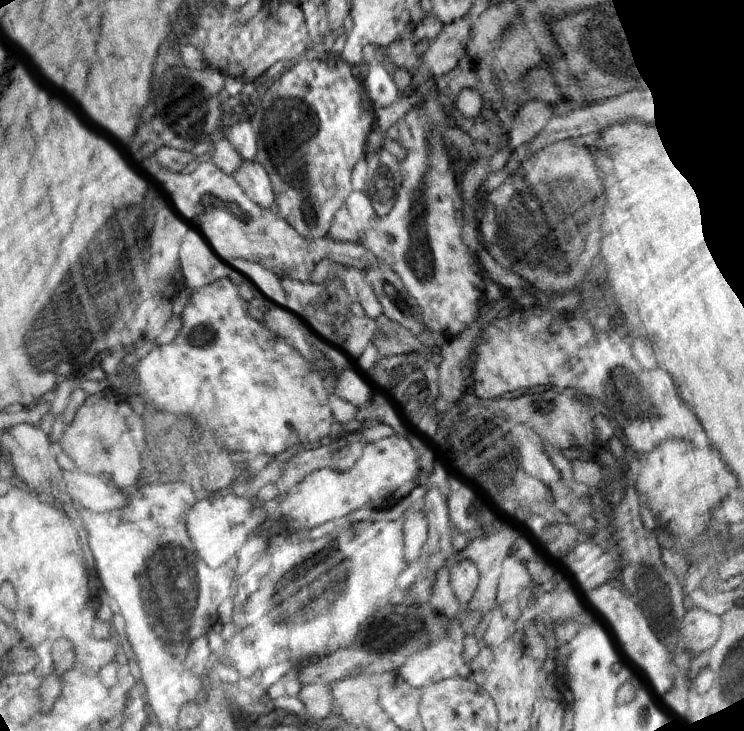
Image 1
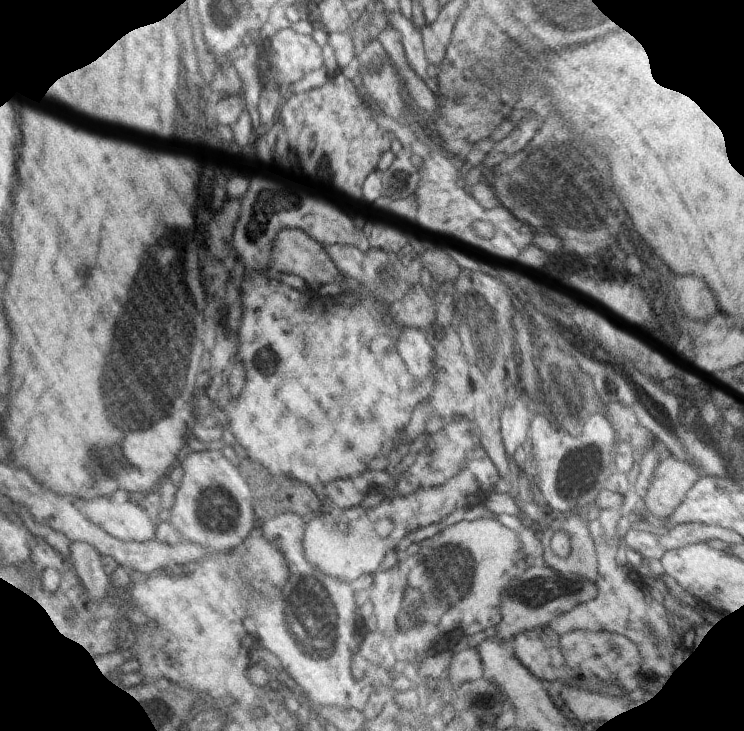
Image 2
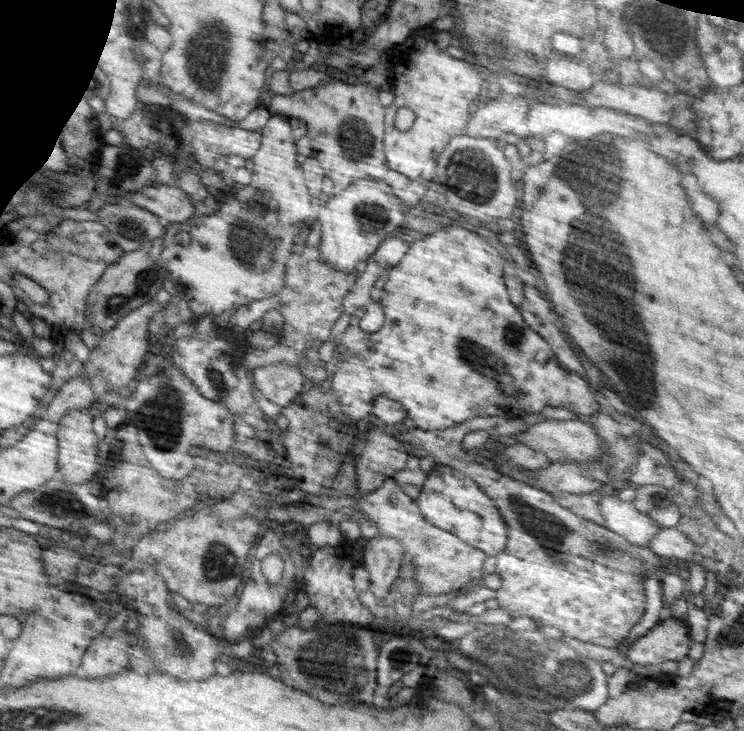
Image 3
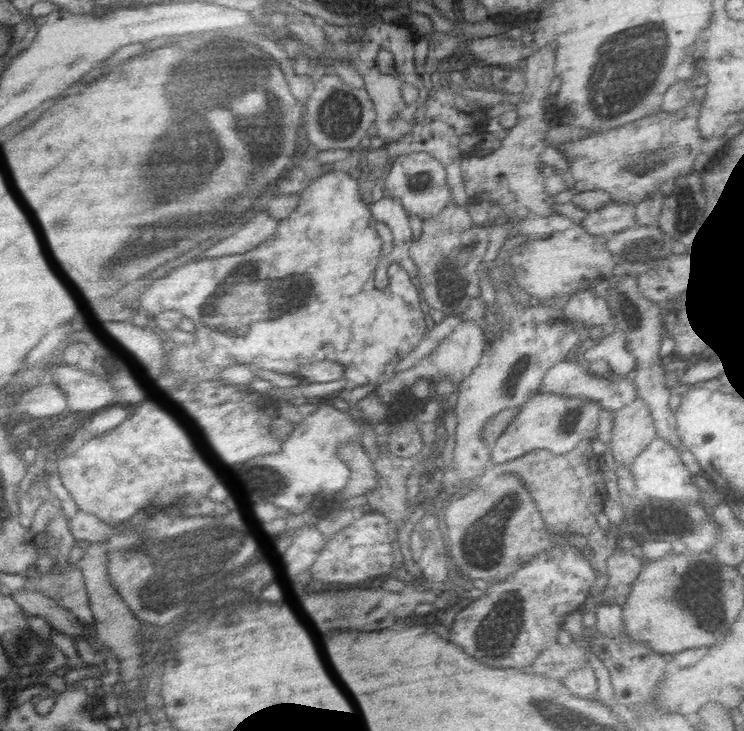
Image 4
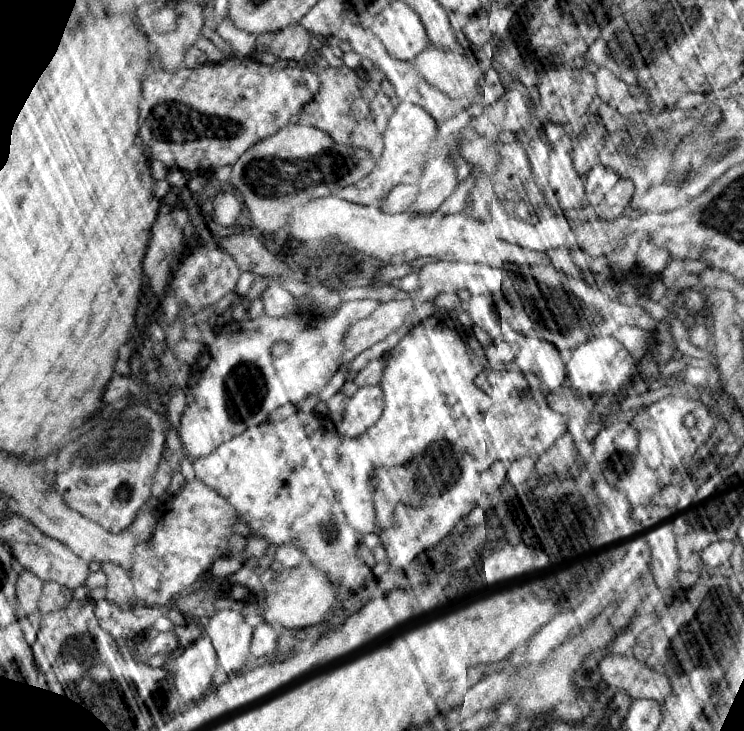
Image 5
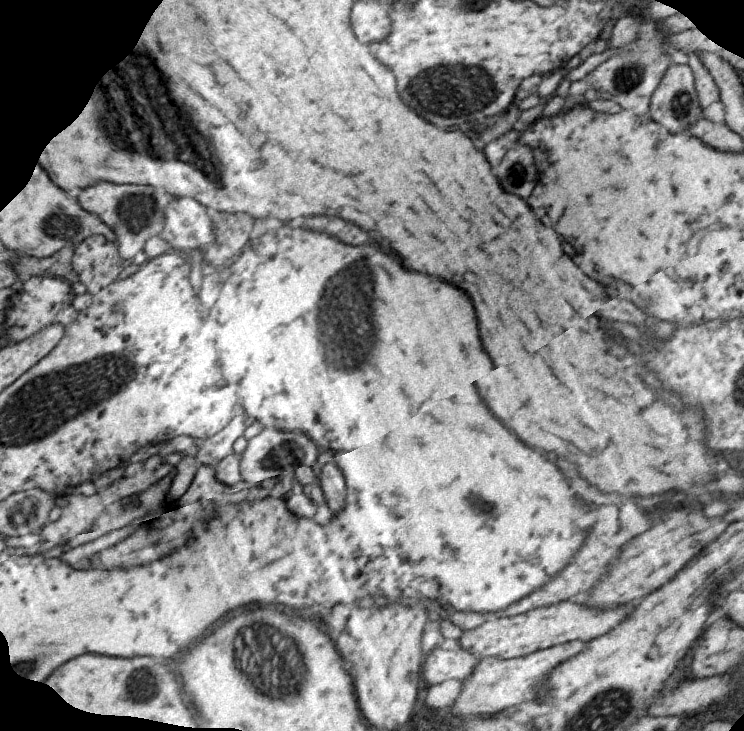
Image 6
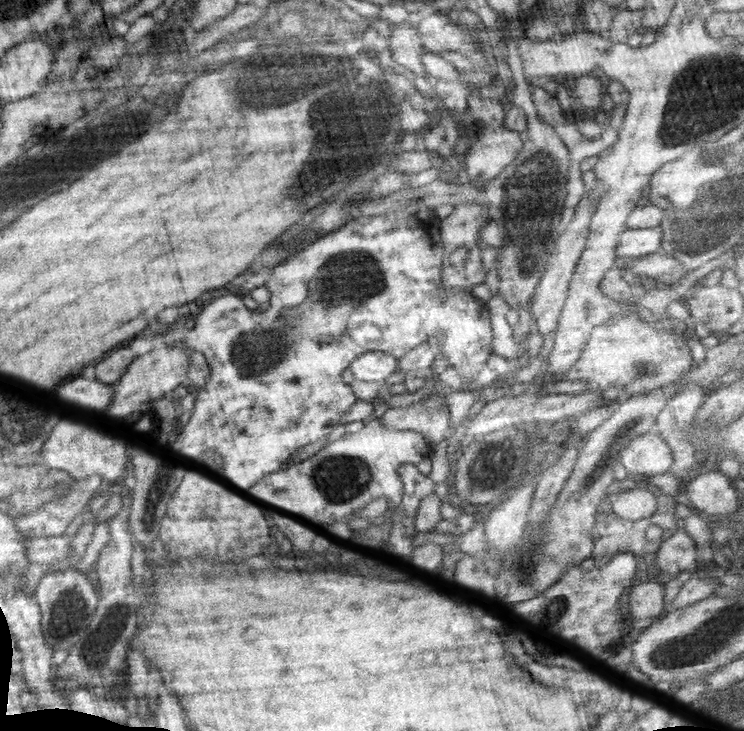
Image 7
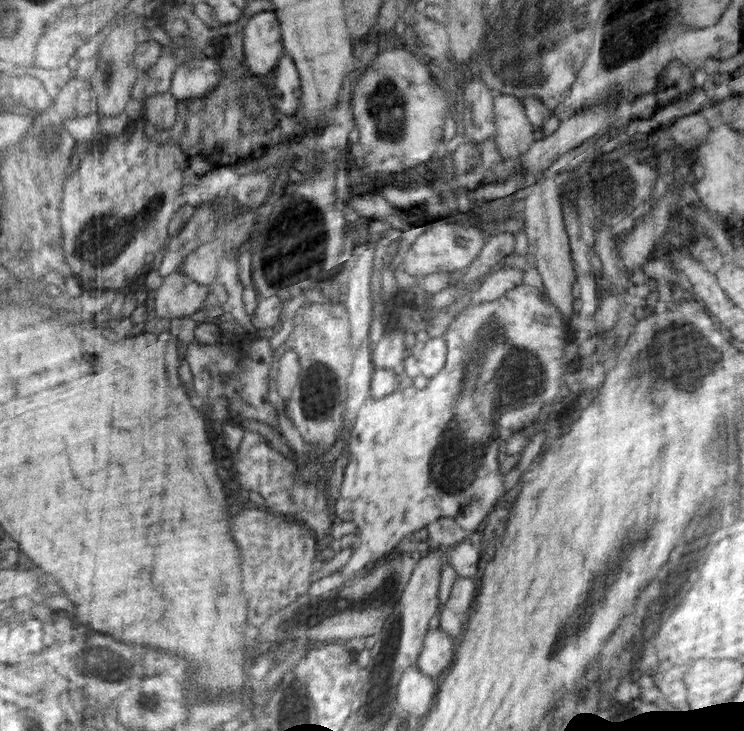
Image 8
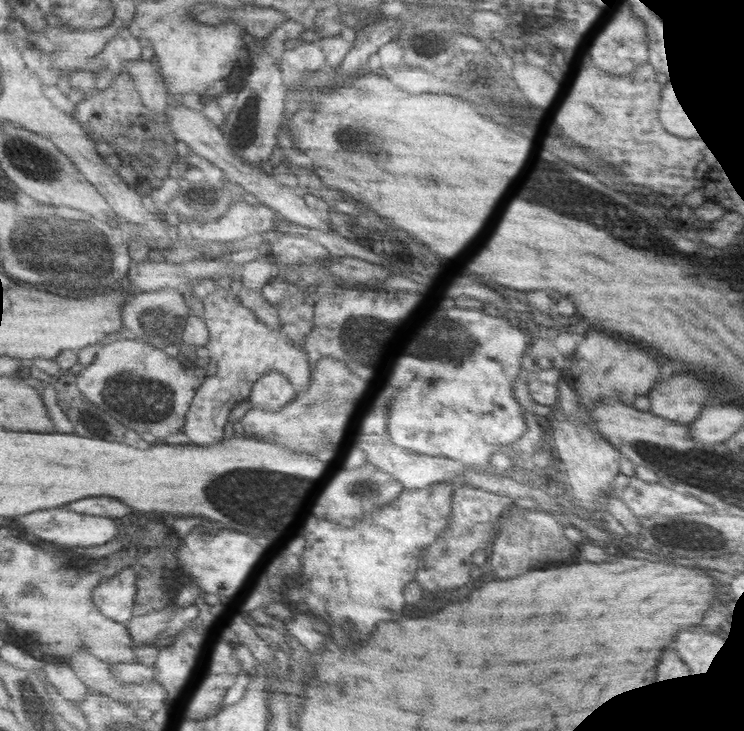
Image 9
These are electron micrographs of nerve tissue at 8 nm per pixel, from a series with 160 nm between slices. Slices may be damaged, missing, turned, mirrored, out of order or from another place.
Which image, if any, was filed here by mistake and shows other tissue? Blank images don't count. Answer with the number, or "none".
6

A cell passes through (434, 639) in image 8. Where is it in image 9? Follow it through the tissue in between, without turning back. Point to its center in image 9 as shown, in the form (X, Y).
(680, 401)

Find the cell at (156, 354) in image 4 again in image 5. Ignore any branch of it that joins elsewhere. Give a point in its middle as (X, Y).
(300, 596)

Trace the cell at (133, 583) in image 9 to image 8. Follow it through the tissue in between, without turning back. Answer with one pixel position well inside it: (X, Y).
(195, 80)

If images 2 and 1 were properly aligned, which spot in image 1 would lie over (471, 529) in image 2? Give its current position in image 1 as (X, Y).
(362, 535)

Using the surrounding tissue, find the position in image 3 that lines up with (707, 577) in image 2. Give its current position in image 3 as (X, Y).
(2, 382)

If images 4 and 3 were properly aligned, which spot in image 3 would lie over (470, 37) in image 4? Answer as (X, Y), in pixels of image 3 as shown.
(361, 44)

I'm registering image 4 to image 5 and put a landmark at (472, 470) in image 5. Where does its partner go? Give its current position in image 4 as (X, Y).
(304, 258)

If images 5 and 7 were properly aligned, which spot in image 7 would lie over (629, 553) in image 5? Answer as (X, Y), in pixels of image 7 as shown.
(325, 28)

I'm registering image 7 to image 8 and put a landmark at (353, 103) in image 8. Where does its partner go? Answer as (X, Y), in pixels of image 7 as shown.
(645, 396)

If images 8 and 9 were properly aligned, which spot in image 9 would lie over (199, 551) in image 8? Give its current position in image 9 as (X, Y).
(536, 622)

